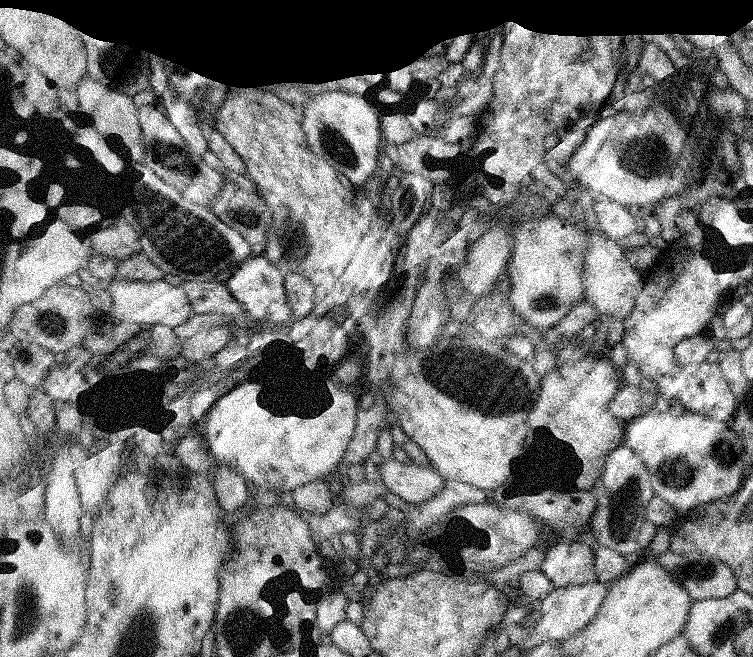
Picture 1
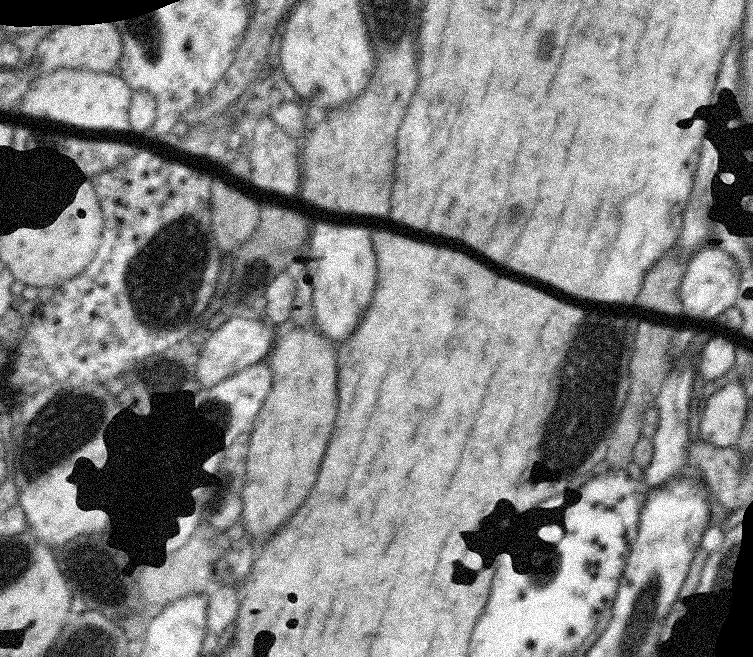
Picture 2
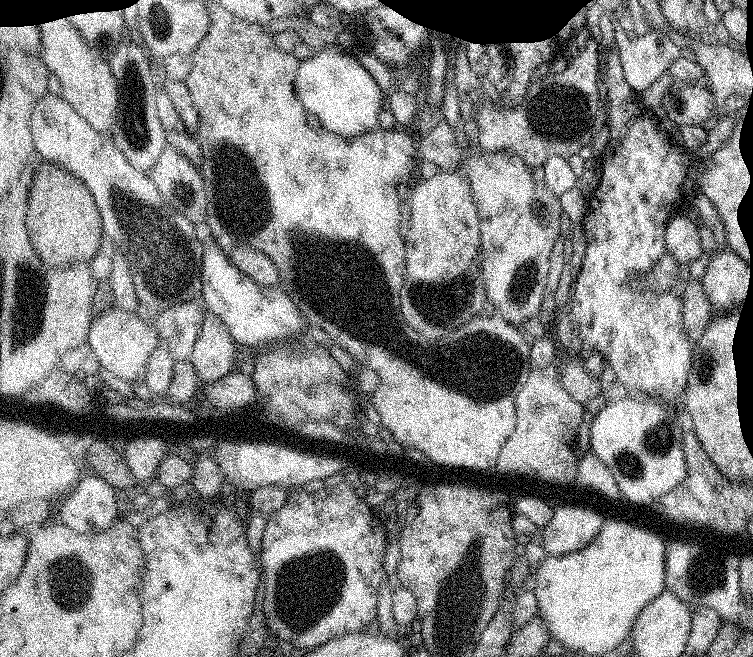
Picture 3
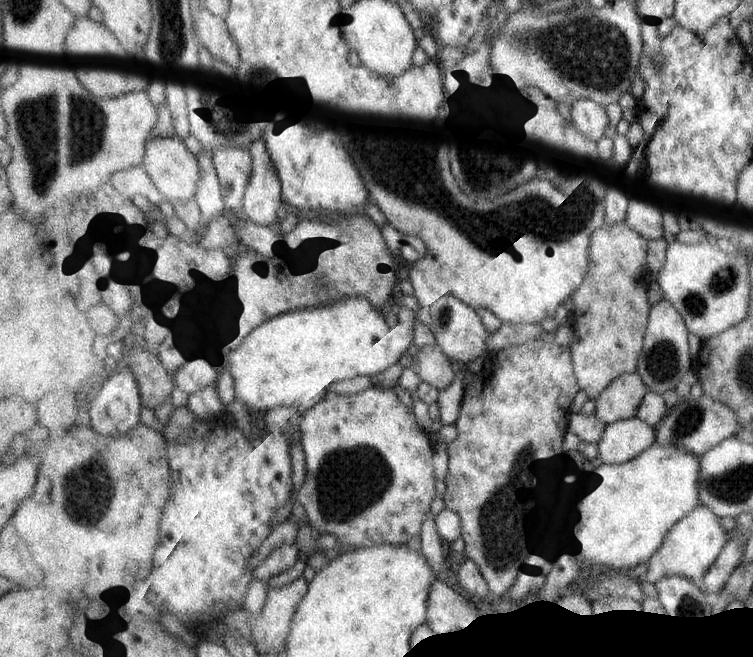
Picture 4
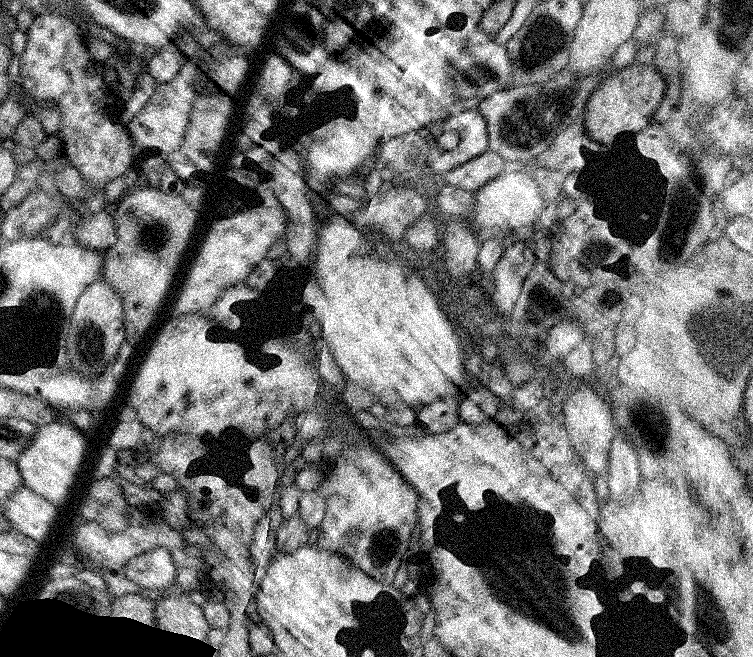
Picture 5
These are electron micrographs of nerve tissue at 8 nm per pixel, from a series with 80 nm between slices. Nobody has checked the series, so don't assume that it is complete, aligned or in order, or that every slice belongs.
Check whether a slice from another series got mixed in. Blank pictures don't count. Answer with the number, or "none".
2

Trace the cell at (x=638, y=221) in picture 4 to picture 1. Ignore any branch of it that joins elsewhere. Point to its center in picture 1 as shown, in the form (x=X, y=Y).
(x=634, y=404)

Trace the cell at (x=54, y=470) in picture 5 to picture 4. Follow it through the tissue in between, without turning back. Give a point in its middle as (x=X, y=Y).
(x=627, y=510)

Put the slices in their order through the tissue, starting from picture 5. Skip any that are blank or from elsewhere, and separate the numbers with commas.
5, 1, 3, 4

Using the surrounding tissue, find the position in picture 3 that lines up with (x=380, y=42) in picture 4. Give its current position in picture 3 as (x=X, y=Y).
(x=344, y=104)

